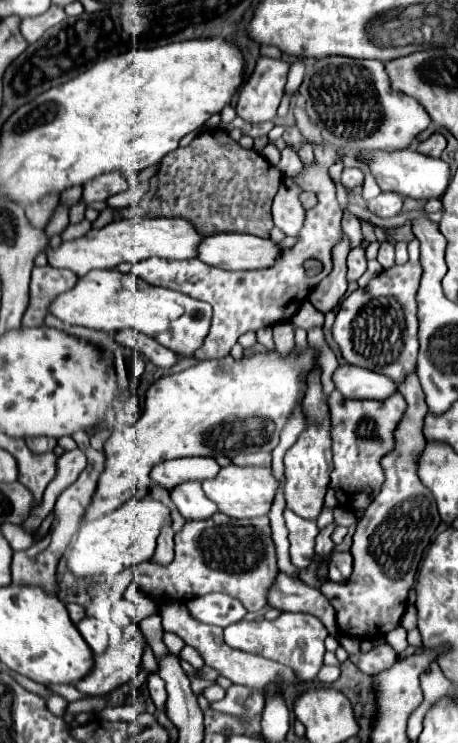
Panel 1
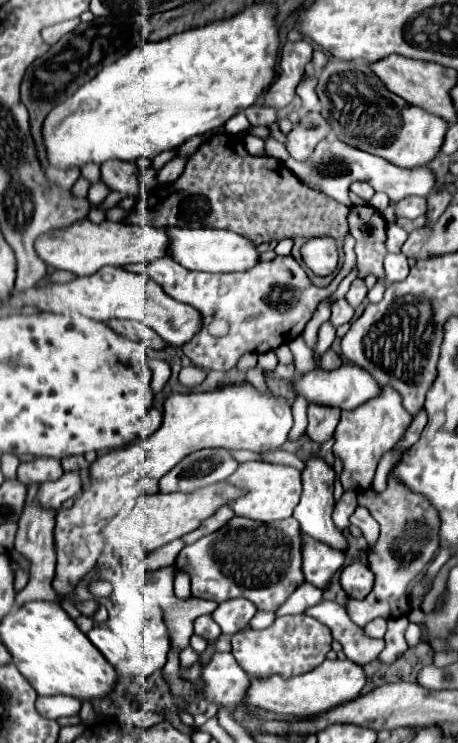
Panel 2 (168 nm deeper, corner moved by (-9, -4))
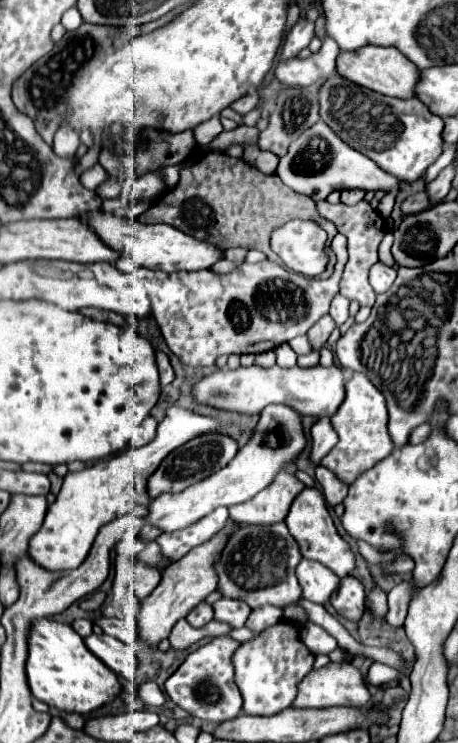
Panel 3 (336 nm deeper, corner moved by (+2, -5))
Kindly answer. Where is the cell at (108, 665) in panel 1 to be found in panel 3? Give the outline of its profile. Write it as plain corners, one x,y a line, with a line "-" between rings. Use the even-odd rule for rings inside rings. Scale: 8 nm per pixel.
231,521
227,523
227,527
223,531
219,531
213,539
209,539
203,545
197,545
195,549
191,549
185,557
181,557
179,561
171,563
165,571
163,571
163,579
161,583
151,591
151,595
147,595
145,599
139,601
139,611
137,611
137,625
139,625
139,639
149,647
149,649
157,649
159,641
167,639
173,625
183,619
195,605
199,605
209,593
215,591
217,587
217,573
213,571
213,563
217,561
217,555
221,553
221,547
225,545
225,535
229,535
229,531
233,531

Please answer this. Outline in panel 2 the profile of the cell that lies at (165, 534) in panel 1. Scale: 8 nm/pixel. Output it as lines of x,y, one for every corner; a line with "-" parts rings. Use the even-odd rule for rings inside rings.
174,566
160,568
150,574
150,584
158,588
156,596
164,610
164,620
168,622
170,642
172,646
178,646
180,650
184,650
190,644
190,636
194,634
194,628
192,628
194,620
202,614
212,614
212,610
216,610
218,604
202,598
188,598
188,600
176,598
172,580
174,580

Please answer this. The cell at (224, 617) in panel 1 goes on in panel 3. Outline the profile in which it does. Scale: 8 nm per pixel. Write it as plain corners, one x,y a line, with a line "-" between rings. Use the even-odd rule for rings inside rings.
219,599
213,603
213,611
215,611
215,617
213,617
215,621
227,623
233,629
237,629
237,627
245,625
245,621
251,613
251,607
247,603
235,601
235,599

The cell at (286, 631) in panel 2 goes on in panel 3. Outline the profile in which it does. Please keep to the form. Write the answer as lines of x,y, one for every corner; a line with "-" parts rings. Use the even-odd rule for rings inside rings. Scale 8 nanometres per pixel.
279,621
263,633
245,641
233,653
235,683
243,695
243,713
247,715
273,715
291,705
297,695
297,683
313,669
315,655
301,641
299,625
293,621

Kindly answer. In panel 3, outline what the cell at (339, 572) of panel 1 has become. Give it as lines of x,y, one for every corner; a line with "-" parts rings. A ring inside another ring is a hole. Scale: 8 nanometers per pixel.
353,575
343,577
339,581
339,587
331,595
331,605
335,607
335,611
351,621
359,621
361,615
365,613
363,601
365,601
365,587

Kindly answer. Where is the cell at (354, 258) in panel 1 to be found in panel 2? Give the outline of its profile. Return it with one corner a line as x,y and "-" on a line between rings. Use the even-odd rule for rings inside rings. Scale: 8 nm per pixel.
354,280
352,282
352,286
350,286
350,290
348,290
348,294
344,296
346,298
346,302
352,306
352,308
356,308
364,298
366,298
366,284
364,284
364,280

